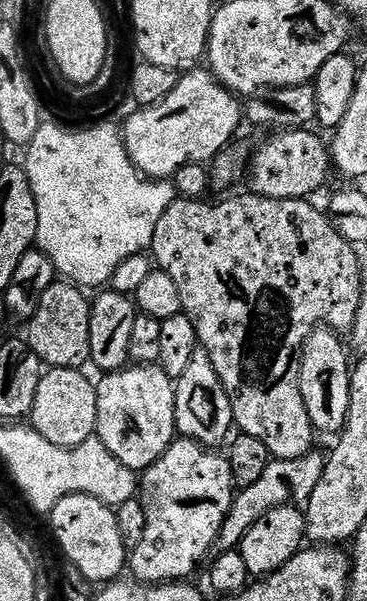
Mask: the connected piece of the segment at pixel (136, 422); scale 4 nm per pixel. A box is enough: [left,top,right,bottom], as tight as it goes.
[96,365,176,473]

